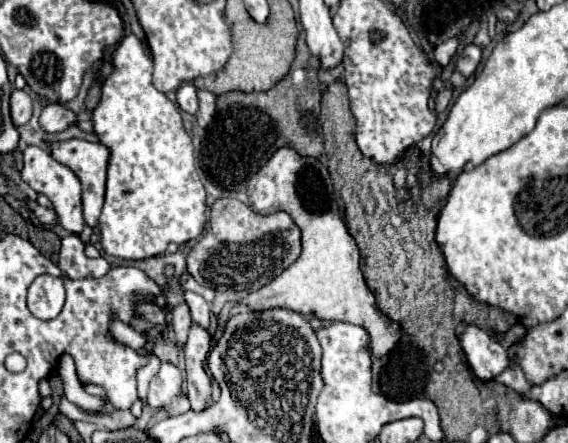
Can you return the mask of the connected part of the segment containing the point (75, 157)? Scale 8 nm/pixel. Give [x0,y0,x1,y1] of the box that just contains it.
[48,139,108,229]

